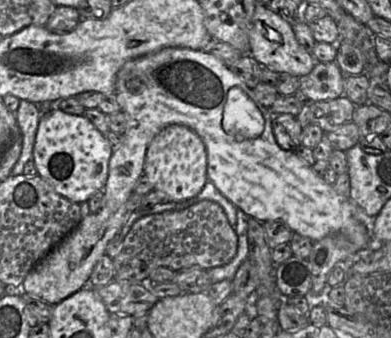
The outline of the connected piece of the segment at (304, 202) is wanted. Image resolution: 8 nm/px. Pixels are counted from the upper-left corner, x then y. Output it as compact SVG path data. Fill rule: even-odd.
M168 47L144 56L131 59L127 61L119 70L117 74L114 93L116 94L117 101L121 107L121 111L124 113L127 119L127 128L126 132L122 136L123 138L118 148L113 148L113 153L109 160L107 182L103 189L104 206L98 213L89 214L87 217L83 218L78 224L78 226L73 231L71 231L60 243L58 243L47 255L45 255L27 274L22 283L22 288L24 292L29 294L30 296L37 297L50 305L56 305L67 297L74 294L75 292L84 288L88 284L88 280L93 268L95 267L101 256L105 254L107 244L116 234L119 233L119 230L124 223L124 217L127 213L126 202L131 193L133 193L138 178L143 174L145 155L148 146L162 129L174 124L188 127L201 138L206 148L208 180L211 181L217 188L217 190L235 207L237 207L237 209L244 211L250 218L254 218L261 223L274 220L281 221L292 232L308 237L313 242L332 234L339 235L341 238L346 239L349 244L354 249L356 249L357 256L361 252L366 251L368 247L372 247L373 245L375 245L372 240L369 227L364 225L354 217L354 210L358 207L351 201L349 197L339 195L332 185L326 183L321 176L317 175L314 172L311 165L300 159L293 151L284 150L277 144L271 124L273 115L270 113L269 109L264 107L259 102L255 93L253 92L253 89L247 87L238 75L233 73L227 65L225 65L221 60L219 60L212 54L206 53L202 50ZM133 79L139 81L139 88L137 90L129 90L127 88L127 83Z

